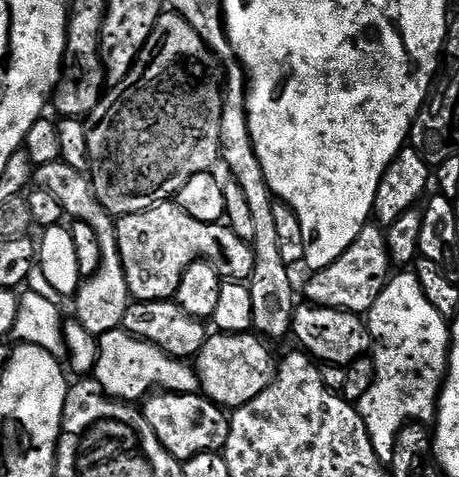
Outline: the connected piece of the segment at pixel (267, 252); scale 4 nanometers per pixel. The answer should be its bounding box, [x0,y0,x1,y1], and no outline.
[220,62,297,340]

